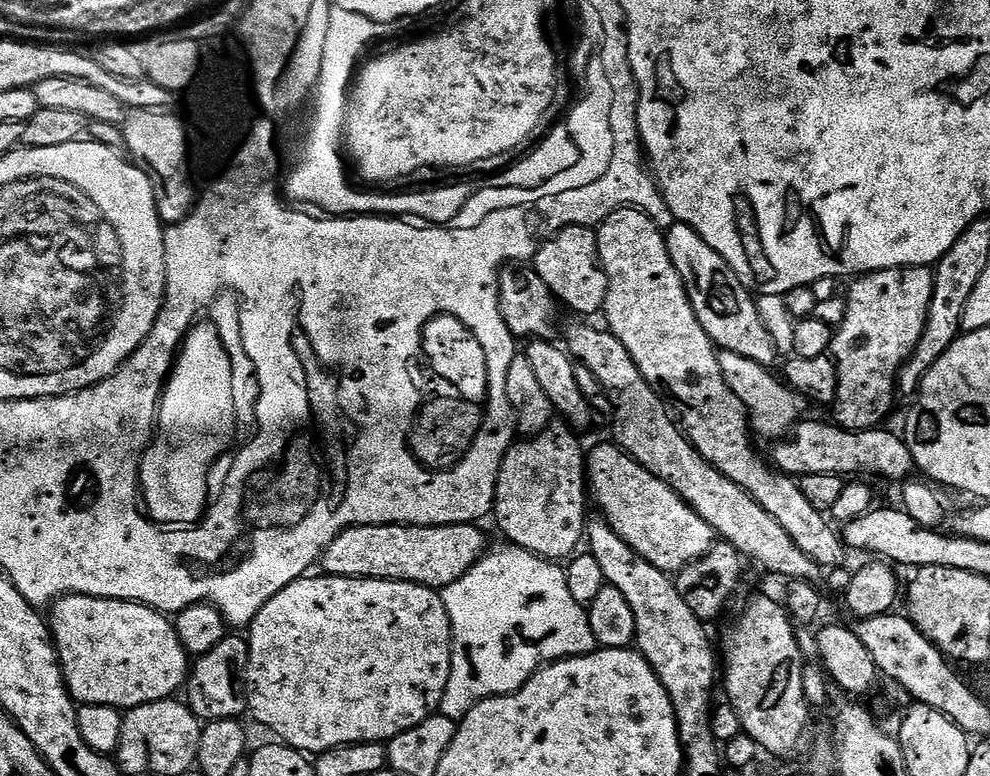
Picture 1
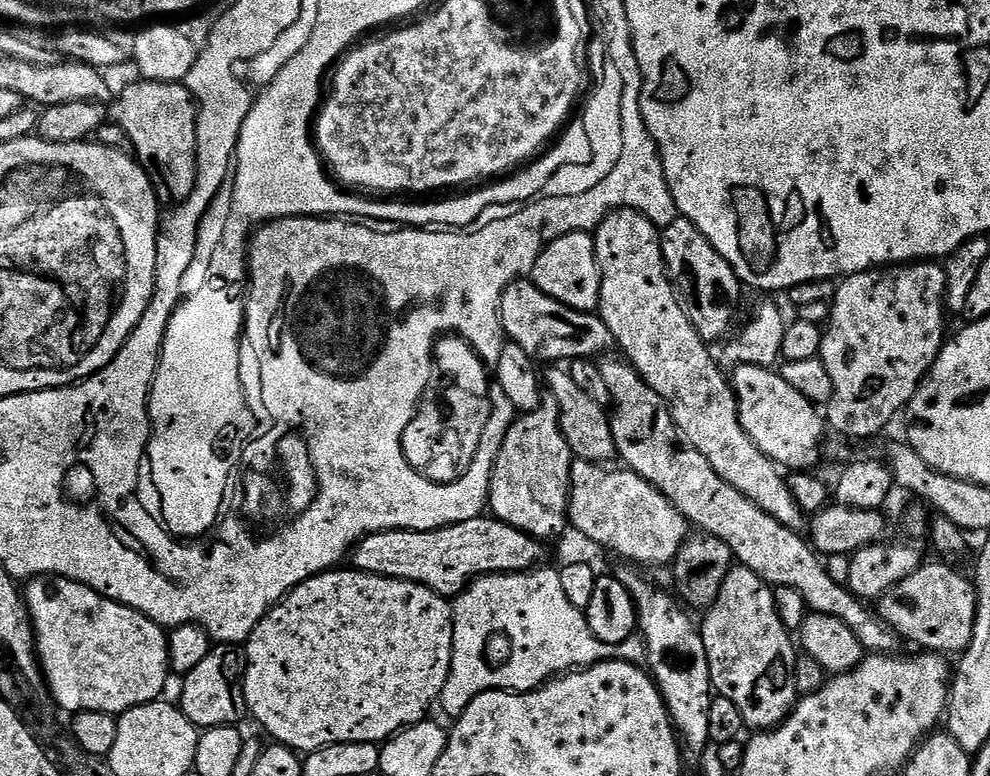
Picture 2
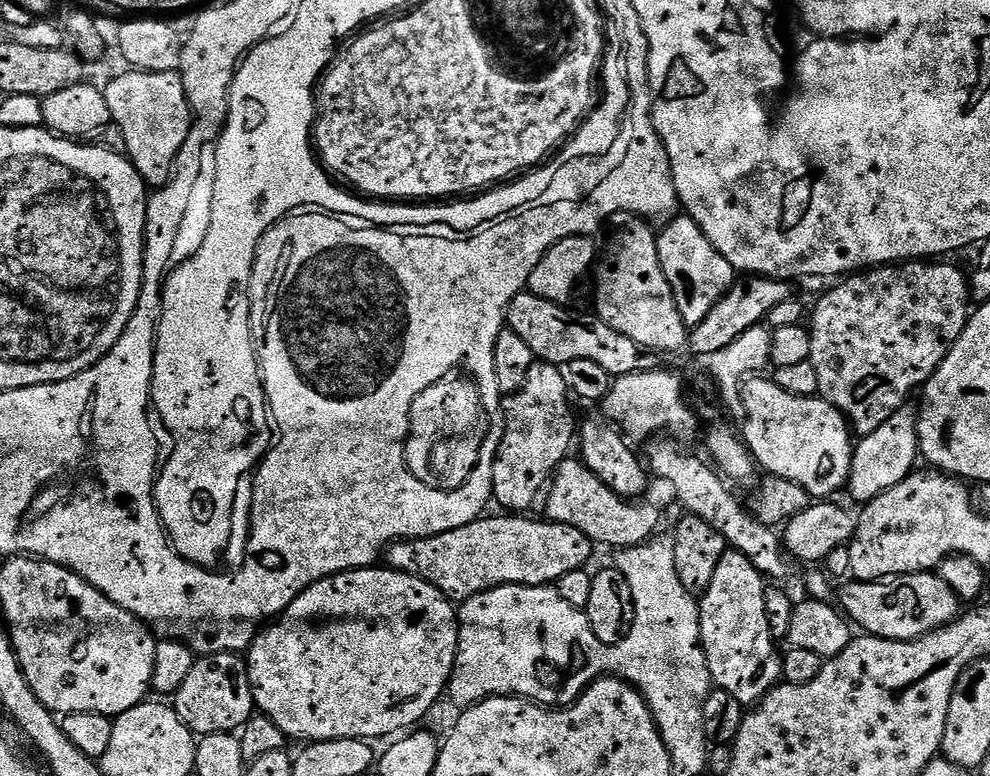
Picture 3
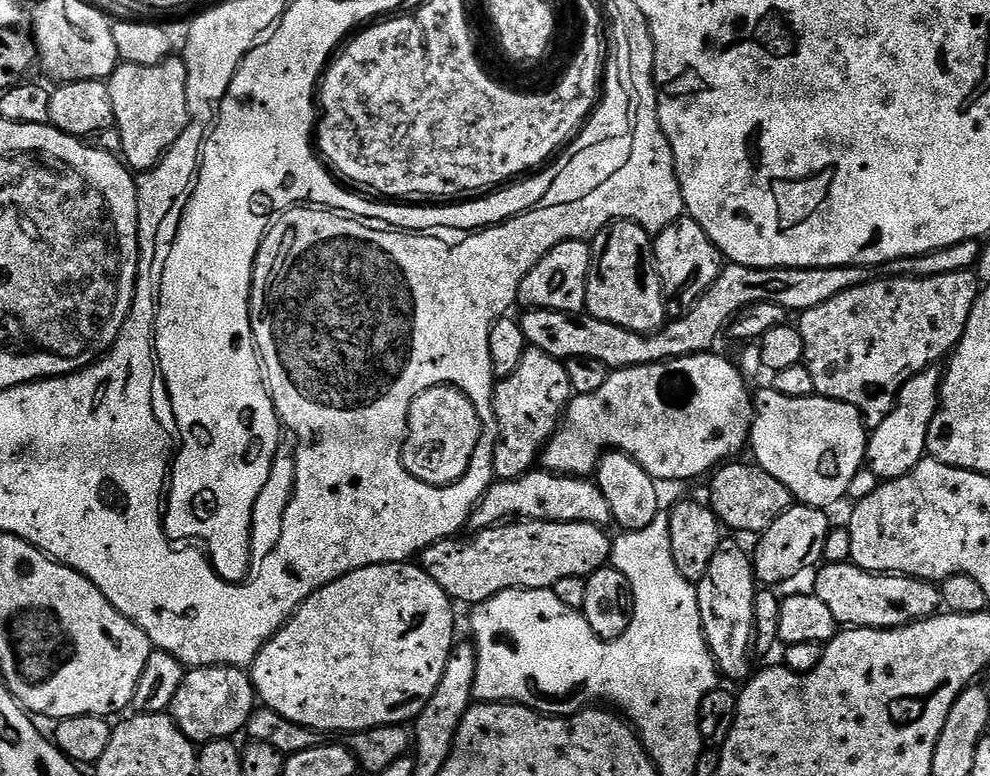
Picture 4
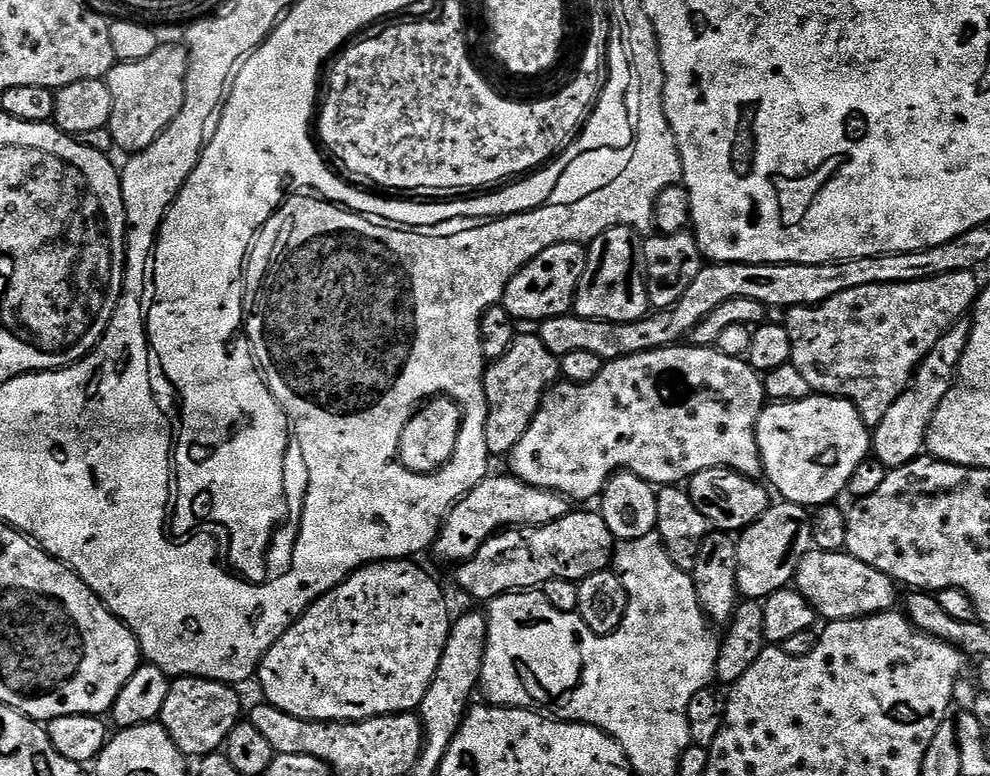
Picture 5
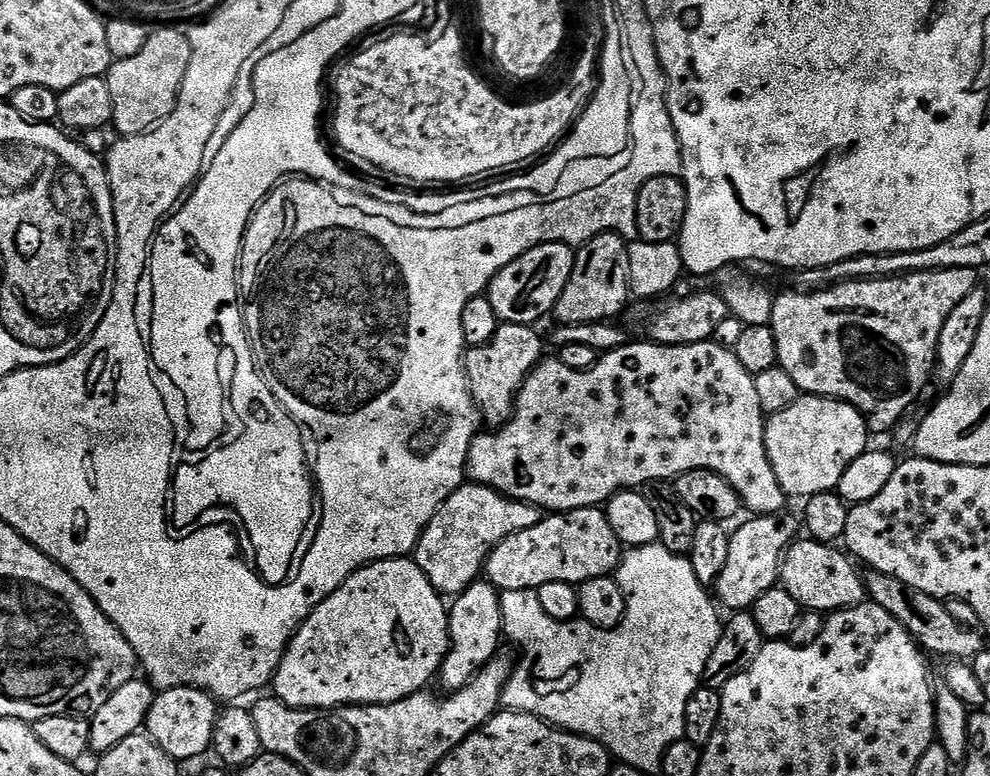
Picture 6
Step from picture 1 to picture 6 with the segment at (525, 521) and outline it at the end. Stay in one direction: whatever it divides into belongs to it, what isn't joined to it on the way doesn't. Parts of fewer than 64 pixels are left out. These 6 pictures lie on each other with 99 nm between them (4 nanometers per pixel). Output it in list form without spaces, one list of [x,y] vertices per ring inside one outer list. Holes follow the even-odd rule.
[[[501,323],[500,329],[486,342],[477,348],[469,347],[464,357],[464,373],[470,386],[470,394],[474,398],[477,410],[480,411],[481,421],[489,429],[495,430],[508,423],[512,411],[516,408],[516,395],[522,390],[526,378],[545,359],[544,340],[536,333],[537,329],[530,324]]]

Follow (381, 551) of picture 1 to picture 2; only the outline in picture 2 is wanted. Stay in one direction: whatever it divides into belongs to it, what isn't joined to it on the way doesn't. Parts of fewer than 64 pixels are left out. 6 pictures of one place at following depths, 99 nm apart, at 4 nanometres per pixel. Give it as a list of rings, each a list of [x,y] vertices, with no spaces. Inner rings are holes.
[[[477,518],[429,532],[405,532],[403,528],[393,532],[375,532],[351,549],[350,561],[352,560],[351,567],[357,572],[369,572],[371,576],[388,576],[392,580],[409,580],[415,584],[424,584],[442,597],[455,598],[481,576],[535,569],[543,561],[540,559],[544,556],[544,548],[541,541],[514,526],[503,524],[495,518]]]

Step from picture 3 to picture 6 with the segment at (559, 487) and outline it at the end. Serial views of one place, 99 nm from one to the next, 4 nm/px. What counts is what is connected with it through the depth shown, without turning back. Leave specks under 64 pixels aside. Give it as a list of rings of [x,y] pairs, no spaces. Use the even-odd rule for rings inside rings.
[[[465,482],[430,518],[426,530],[416,544],[416,564],[430,578],[436,591],[445,598],[455,598],[466,591],[483,573],[488,556],[506,538],[530,526],[538,526],[541,509],[521,500],[511,500],[485,484]]]

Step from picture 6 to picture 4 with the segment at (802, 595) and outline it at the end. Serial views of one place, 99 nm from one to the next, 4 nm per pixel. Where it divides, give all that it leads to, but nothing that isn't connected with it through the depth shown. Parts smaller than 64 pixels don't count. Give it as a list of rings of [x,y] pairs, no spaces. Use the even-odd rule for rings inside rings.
[[[851,562],[825,563],[816,574],[814,594],[822,598],[823,604],[830,610],[830,614],[834,614],[836,623],[840,626],[901,628],[902,625],[913,624],[916,620],[927,620],[928,617],[937,615],[942,608],[940,589],[931,580],[867,572]]]

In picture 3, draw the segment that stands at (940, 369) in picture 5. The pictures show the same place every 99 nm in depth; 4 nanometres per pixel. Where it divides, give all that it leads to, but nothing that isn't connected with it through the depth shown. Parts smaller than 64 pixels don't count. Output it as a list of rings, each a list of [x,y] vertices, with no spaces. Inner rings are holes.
[[[907,404],[895,411],[878,430],[861,437],[852,453],[851,474],[846,485],[858,504],[872,501],[878,494],[885,493],[891,486],[904,481],[915,469],[919,459],[919,411]]]

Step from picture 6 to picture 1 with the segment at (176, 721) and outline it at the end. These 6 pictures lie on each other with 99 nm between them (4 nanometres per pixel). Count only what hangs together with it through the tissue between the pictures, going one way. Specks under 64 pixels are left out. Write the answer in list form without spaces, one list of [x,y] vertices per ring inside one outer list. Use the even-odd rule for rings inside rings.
[[[229,634],[210,654],[199,657],[191,665],[186,681],[186,703],[202,722],[234,720],[246,712],[244,672],[248,669],[248,642],[243,635]]]

